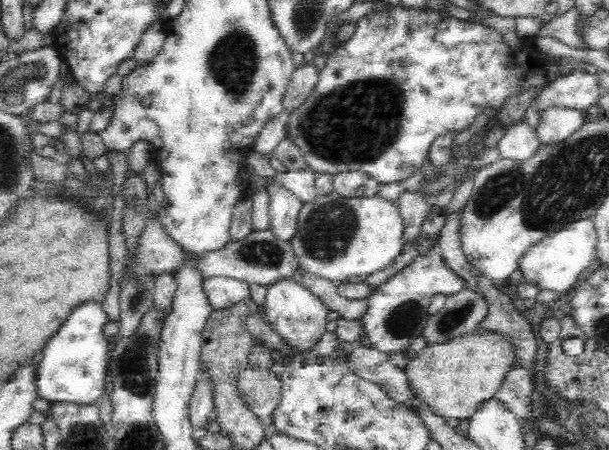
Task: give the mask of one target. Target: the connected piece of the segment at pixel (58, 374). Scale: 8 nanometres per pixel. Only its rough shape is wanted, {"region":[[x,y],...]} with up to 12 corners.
{"region":[[82,300],[42,349],[36,382],[51,404],[107,394],[112,320]]}

